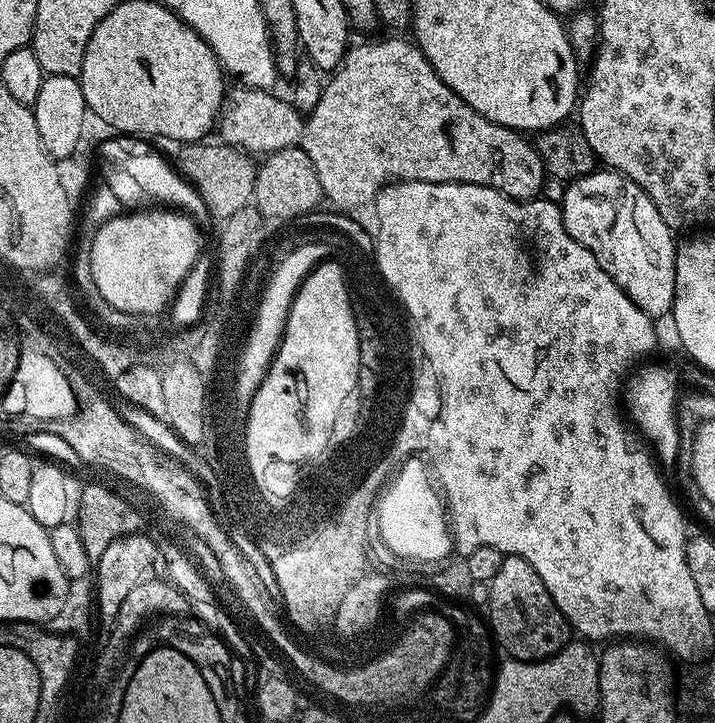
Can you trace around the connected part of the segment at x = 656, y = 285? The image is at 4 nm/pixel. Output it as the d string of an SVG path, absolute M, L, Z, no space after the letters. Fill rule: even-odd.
M597 170L584 176L580 180L573 180L567 185L562 199L564 225L570 234L594 258L598 258L598 266L614 278L614 282L644 311L647 316L659 318L667 317L674 302L674 286L676 285L676 245L672 240L673 229L658 214L654 202L630 178L620 172L611 170Z

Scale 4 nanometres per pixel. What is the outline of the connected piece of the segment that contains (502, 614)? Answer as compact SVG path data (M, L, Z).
M505 556L502 570L498 570L488 584L486 620L495 643L499 647L501 644L508 651L507 655L517 660L535 662L554 656L569 639L568 620L550 598L534 566L520 556Z

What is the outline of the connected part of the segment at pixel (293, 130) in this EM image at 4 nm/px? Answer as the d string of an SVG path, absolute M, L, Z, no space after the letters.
M237 87L227 93L225 105L218 118L218 133L221 141L250 154L260 156L280 149L305 147L309 125L305 117L295 109L291 101L282 100L269 89Z

